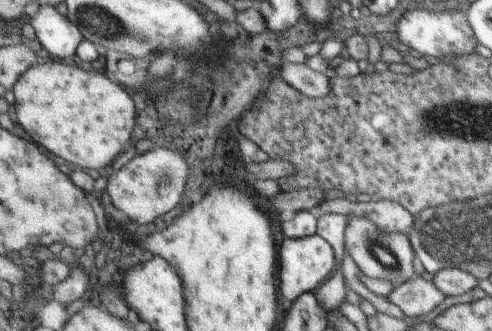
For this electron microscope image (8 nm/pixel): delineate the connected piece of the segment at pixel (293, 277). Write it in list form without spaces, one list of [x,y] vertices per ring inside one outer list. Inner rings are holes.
[[[316,232],[301,239],[284,237],[281,249],[277,254],[279,258],[279,288],[283,298],[295,302],[302,294],[315,291],[332,276],[336,269],[336,258],[332,246],[321,238]]]

